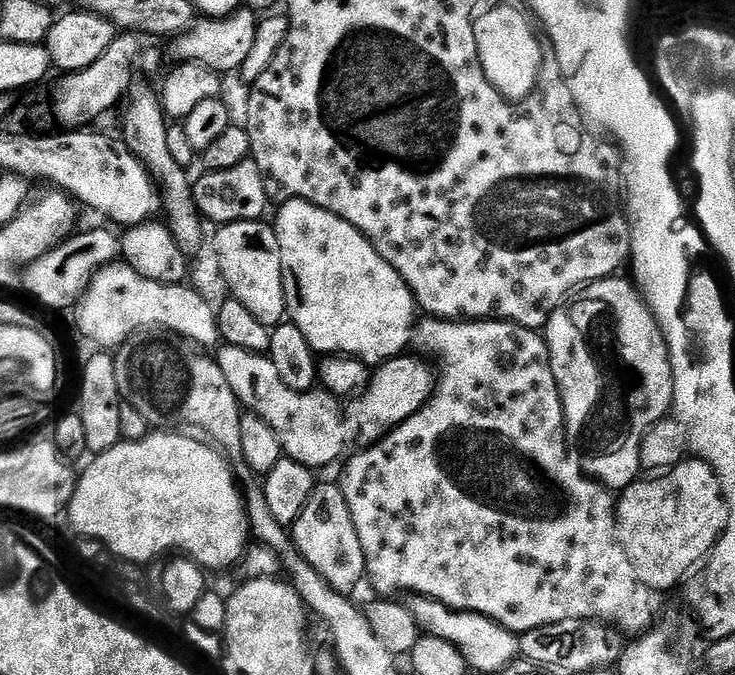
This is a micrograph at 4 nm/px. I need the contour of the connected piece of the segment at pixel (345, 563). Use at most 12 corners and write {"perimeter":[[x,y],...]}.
{"perimeter":[[317,483],[290,539],[334,591],[365,579],[362,542],[335,483]]}

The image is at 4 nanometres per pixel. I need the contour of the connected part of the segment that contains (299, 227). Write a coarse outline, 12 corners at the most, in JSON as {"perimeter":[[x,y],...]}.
{"perimeter":[[283,202],[287,319],[316,354],[401,355],[418,308],[350,222]]}

